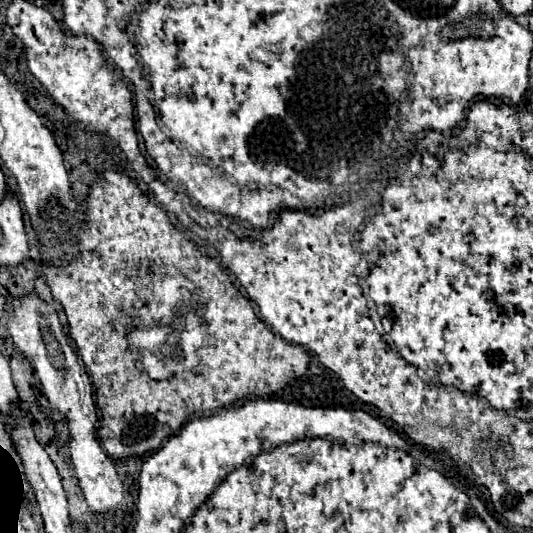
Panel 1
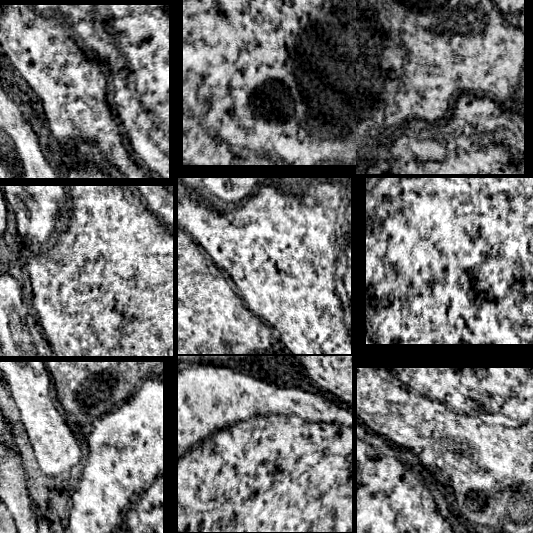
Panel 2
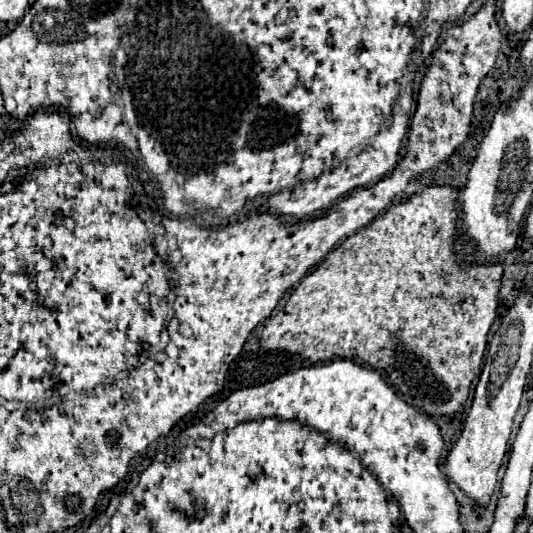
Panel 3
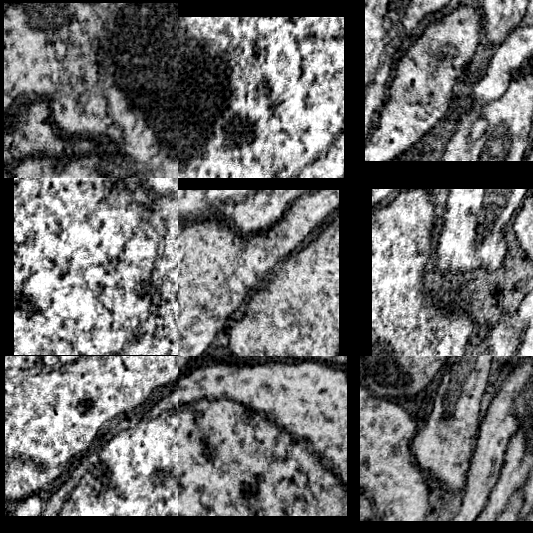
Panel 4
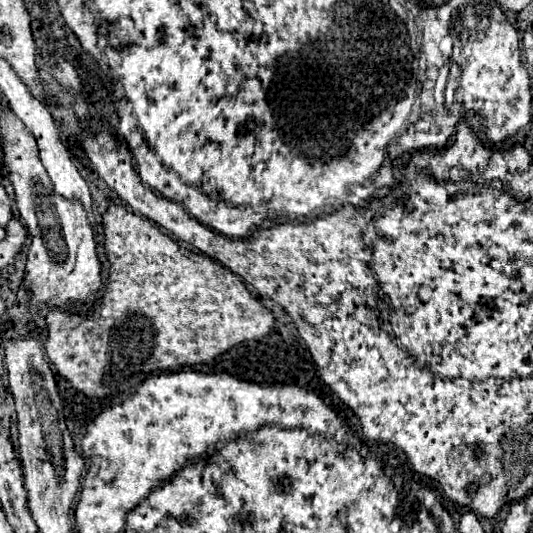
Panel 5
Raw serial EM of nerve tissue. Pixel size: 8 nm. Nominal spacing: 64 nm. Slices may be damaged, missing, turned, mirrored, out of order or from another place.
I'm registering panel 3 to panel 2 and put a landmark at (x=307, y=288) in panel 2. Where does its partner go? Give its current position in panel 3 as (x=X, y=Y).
(x=216, y=295)

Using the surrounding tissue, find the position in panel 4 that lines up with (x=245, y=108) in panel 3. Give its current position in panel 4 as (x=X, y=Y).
(x=216, y=112)

